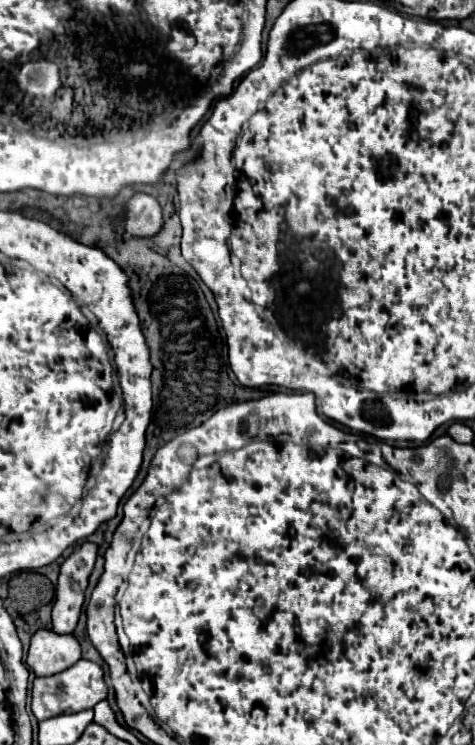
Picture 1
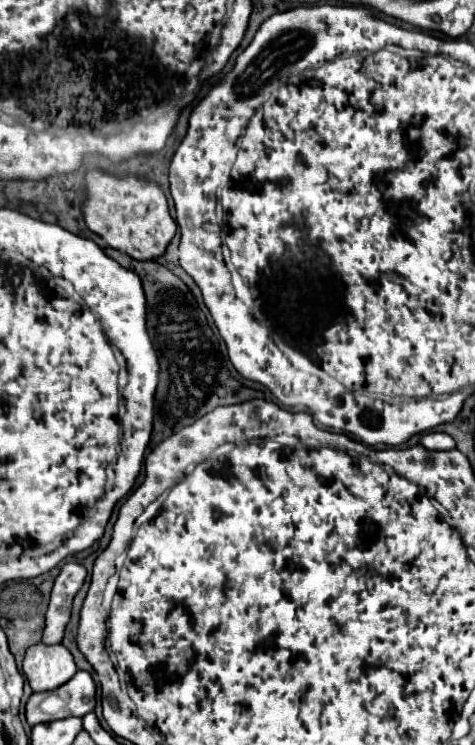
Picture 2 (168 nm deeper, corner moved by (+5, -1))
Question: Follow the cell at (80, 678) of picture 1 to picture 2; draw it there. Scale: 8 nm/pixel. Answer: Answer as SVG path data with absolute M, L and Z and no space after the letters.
M77 671L73 679L49 693L33 693L25 705L27 723L51 723L67 717L83 717L95 709L95 683L87 671Z

